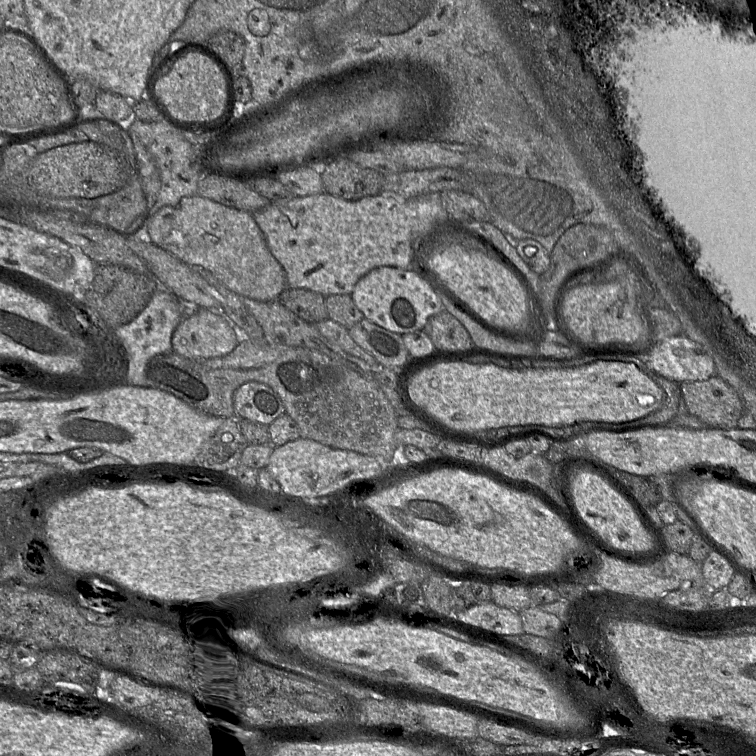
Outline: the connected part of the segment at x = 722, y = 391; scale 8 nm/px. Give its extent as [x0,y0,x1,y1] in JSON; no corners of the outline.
[680,376,743,427]

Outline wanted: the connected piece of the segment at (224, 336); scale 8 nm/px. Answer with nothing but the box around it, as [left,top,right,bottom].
[172,307,237,359]

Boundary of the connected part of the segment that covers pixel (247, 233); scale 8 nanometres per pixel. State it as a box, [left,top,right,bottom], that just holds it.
[148,195,287,302]

